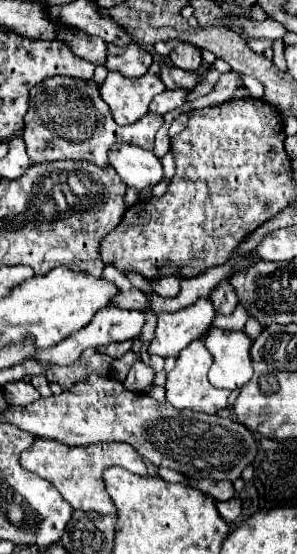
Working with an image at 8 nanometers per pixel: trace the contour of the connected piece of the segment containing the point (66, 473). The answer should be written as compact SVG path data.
M38 439L32 449L24 451L20 455L20 463L28 471L34 471L42 479L50 481L74 509L96 511L102 515L116 513L114 503L110 501L110 497L106 493L106 483L102 481L104 469L118 465L132 473L148 477L144 459L140 457L138 451L134 451L132 445L126 445L126 443L96 443L96 445L88 445L88 447L68 447L54 439Z

